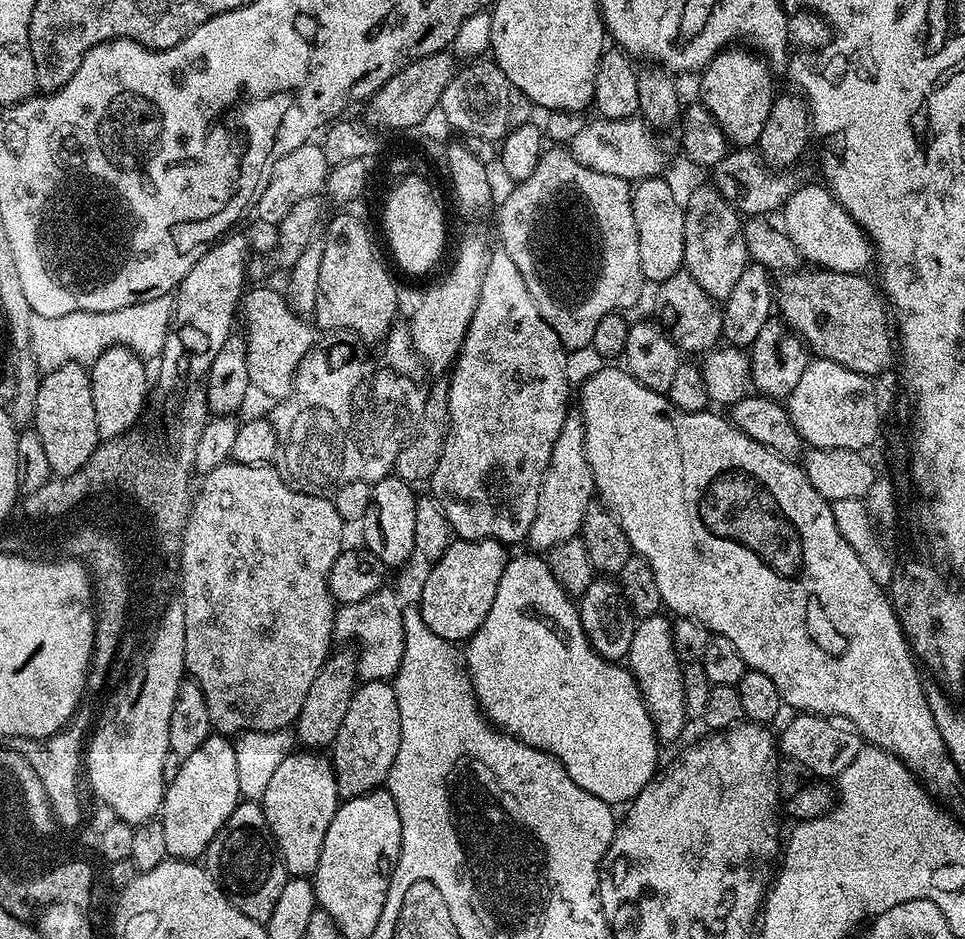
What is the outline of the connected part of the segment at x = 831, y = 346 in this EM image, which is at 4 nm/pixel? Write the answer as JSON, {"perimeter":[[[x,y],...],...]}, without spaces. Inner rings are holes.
{"perimeter":[[[791,271],[778,284],[778,312],[819,359],[838,362],[869,378],[884,372],[898,356],[890,305],[881,289],[859,272]]]}

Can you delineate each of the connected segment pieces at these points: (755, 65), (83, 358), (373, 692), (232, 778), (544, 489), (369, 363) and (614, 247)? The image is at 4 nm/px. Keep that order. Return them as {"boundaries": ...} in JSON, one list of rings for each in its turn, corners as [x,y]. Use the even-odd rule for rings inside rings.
{"boundaries":[[[[729,46],[717,52],[699,73],[699,101],[722,126],[729,141],[737,147],[753,147],[760,139],[774,99],[771,70],[763,55],[744,46]]],[[[167,295],[141,299],[134,306],[113,312],[71,312],[58,318],[33,315],[30,342],[41,373],[52,372],[69,362],[91,365],[107,348],[123,346],[141,358],[159,357],[168,339],[174,304]]],[[[366,680],[350,698],[350,710],[330,746],[332,769],[341,797],[375,792],[387,781],[400,745],[400,715],[395,687],[387,680]]],[[[222,734],[208,736],[198,750],[181,759],[177,777],[165,785],[160,821],[171,859],[195,861],[207,853],[210,842],[241,801],[238,764],[233,741]]],[[[570,414],[564,419],[558,442],[554,442],[548,469],[540,483],[536,517],[528,531],[527,547],[532,547],[529,548],[532,550],[547,550],[558,546],[558,542],[577,539],[582,522],[586,518],[586,510],[594,503],[595,491],[596,483],[586,462],[584,420],[578,414]]],[[[404,326],[393,327],[392,331],[384,337],[382,343],[377,347],[380,349],[373,356],[368,356],[368,348],[369,345],[357,338],[352,332],[332,330],[327,334],[321,335],[296,368],[296,378],[292,386],[292,393],[285,400],[279,401],[273,407],[276,409],[270,414],[270,421],[277,438],[277,446],[279,448],[278,460],[284,463],[284,468],[282,467],[283,475],[287,483],[291,484],[294,490],[305,492],[311,496],[322,496],[336,493],[339,488],[346,486],[346,482],[358,482],[361,480],[373,485],[377,480],[385,480],[387,476],[393,475],[398,454],[402,454],[402,450],[412,441],[416,431],[420,429],[422,410],[426,410],[428,388],[426,387],[426,383],[424,384],[426,372],[422,367],[422,361],[412,348],[411,332]]],[[[551,150],[545,151],[540,160],[532,169],[530,178],[519,181],[516,188],[500,204],[500,213],[497,214],[496,228],[500,231],[500,244],[503,255],[518,266],[518,274],[522,274],[522,282],[526,282],[526,290],[530,298],[534,298],[534,306],[538,306],[538,314],[558,334],[558,338],[563,342],[565,349],[572,348],[587,349],[594,338],[594,330],[598,327],[598,321],[606,318],[606,314],[611,312],[624,312],[632,308],[640,300],[640,291],[646,287],[646,281],[642,274],[642,262],[638,262],[638,230],[634,230],[634,206],[632,205],[632,188],[629,181],[622,178],[614,178],[614,174],[598,174],[598,170],[590,170],[582,166],[575,158],[572,157],[571,151],[568,150]]]]}

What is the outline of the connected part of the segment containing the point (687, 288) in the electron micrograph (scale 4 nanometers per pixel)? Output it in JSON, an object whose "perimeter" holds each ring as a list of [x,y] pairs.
{"perimeter":[[[681,270],[678,274],[670,274],[655,289],[656,316],[661,328],[667,332],[668,337],[676,343],[681,353],[700,352],[707,353],[717,347],[723,337],[723,307],[690,274]]]}

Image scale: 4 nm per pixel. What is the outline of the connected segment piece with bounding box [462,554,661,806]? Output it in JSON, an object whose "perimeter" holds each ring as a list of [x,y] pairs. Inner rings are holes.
{"perimeter":[[[528,554],[532,556],[515,556],[513,555],[506,567],[502,570],[502,582],[498,582],[498,594],[494,594],[494,606],[490,606],[490,614],[486,614],[486,622],[482,622],[480,629],[473,634],[471,638],[466,642],[466,647],[468,649],[463,649],[462,652],[462,663],[467,671],[468,677],[472,680],[472,689],[476,692],[476,700],[480,703],[480,711],[484,713],[485,717],[495,727],[499,728],[502,732],[507,732],[508,735],[513,736],[515,740],[520,740],[524,744],[529,744],[531,748],[537,748],[543,752],[549,752],[558,763],[566,770],[566,774],[570,774],[570,778],[574,778],[574,782],[578,782],[578,786],[582,786],[582,790],[586,790],[590,794],[594,794],[598,798],[602,798],[606,803],[613,806],[627,805],[632,799],[641,792],[647,784],[652,781],[653,776],[656,775],[658,771],[658,763],[656,764],[656,759],[660,756],[661,745],[656,739],[656,728],[652,725],[652,714],[648,711],[646,705],[644,705],[644,695],[640,693],[640,688],[636,684],[636,680],[632,677],[631,672],[628,671],[627,667],[623,663],[613,662],[610,660],[603,660],[596,651],[590,646],[590,642],[586,638],[586,634],[582,630],[582,622],[580,621],[580,610],[579,607],[574,603],[573,597],[569,596],[568,591],[558,582],[558,578],[554,578],[554,574],[550,570],[547,559],[538,557],[536,554]]]}

